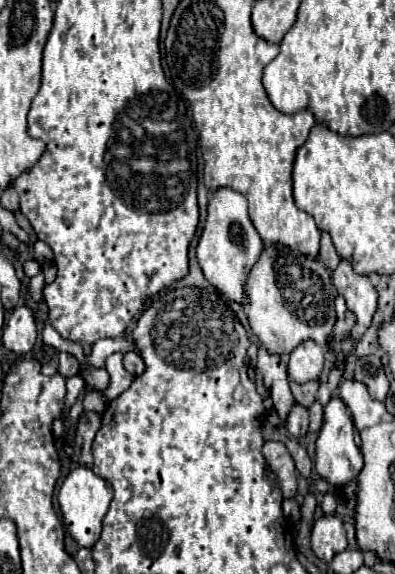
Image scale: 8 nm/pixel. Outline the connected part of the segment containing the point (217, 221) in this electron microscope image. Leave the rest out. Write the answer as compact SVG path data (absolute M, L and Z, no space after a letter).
M222 188L222 190L210 192L208 198L210 198L208 200L208 218L206 218L206 226L200 236L198 248L196 248L200 268L206 276L206 280L216 290L220 290L226 298L230 298L232 302L238 302L238 304L248 304L246 278L264 250L262 238L258 236L256 228L252 226L252 222L248 218L248 204L240 192Z

